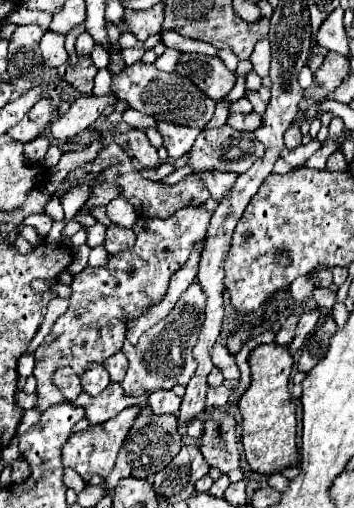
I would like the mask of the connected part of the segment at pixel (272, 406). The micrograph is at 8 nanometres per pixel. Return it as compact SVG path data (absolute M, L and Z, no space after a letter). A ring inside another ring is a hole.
M276 343L258 345L250 357L252 383L240 397L238 409L242 415L242 445L248 465L262 473L272 475L280 473L286 467L294 467L298 463L296 449L296 405L288 391L290 373L292 373L292 355L286 347Z

